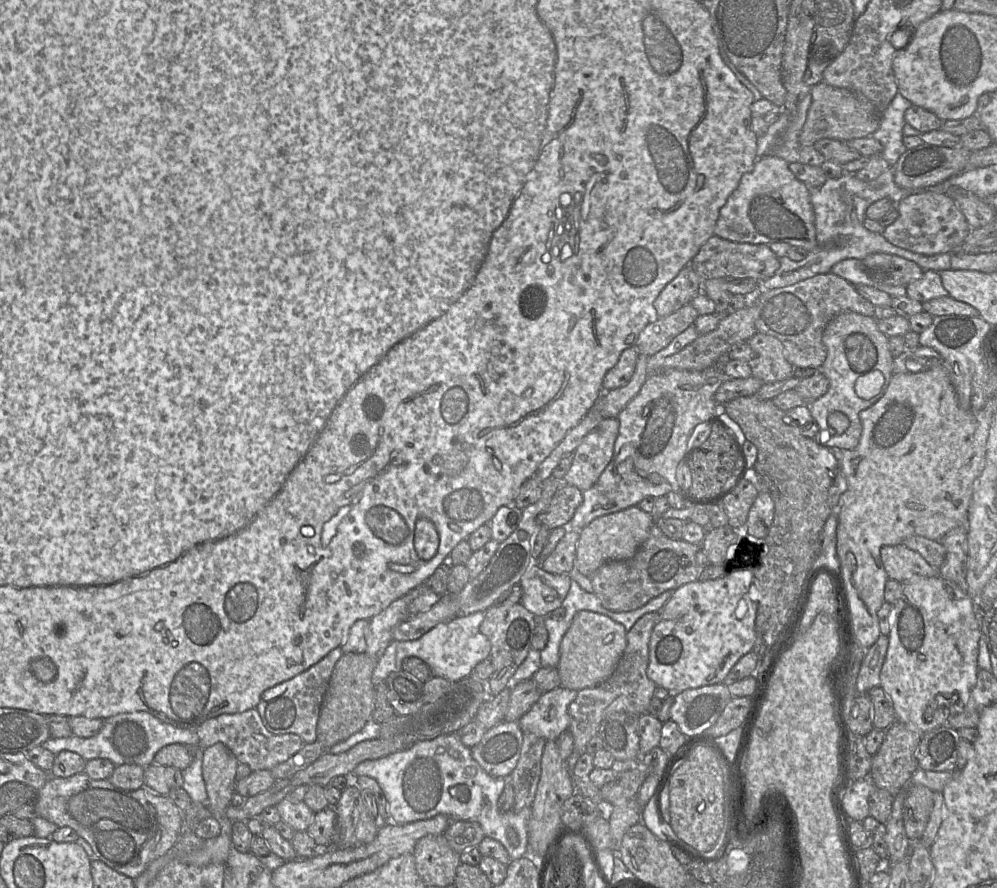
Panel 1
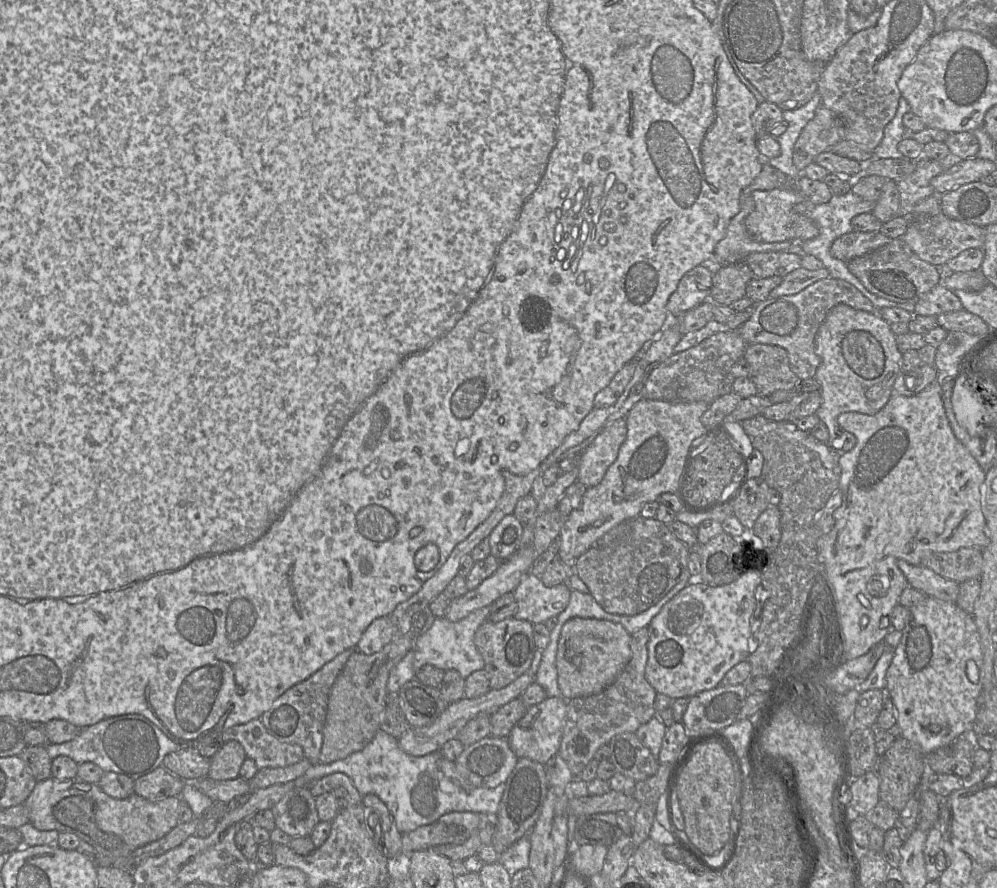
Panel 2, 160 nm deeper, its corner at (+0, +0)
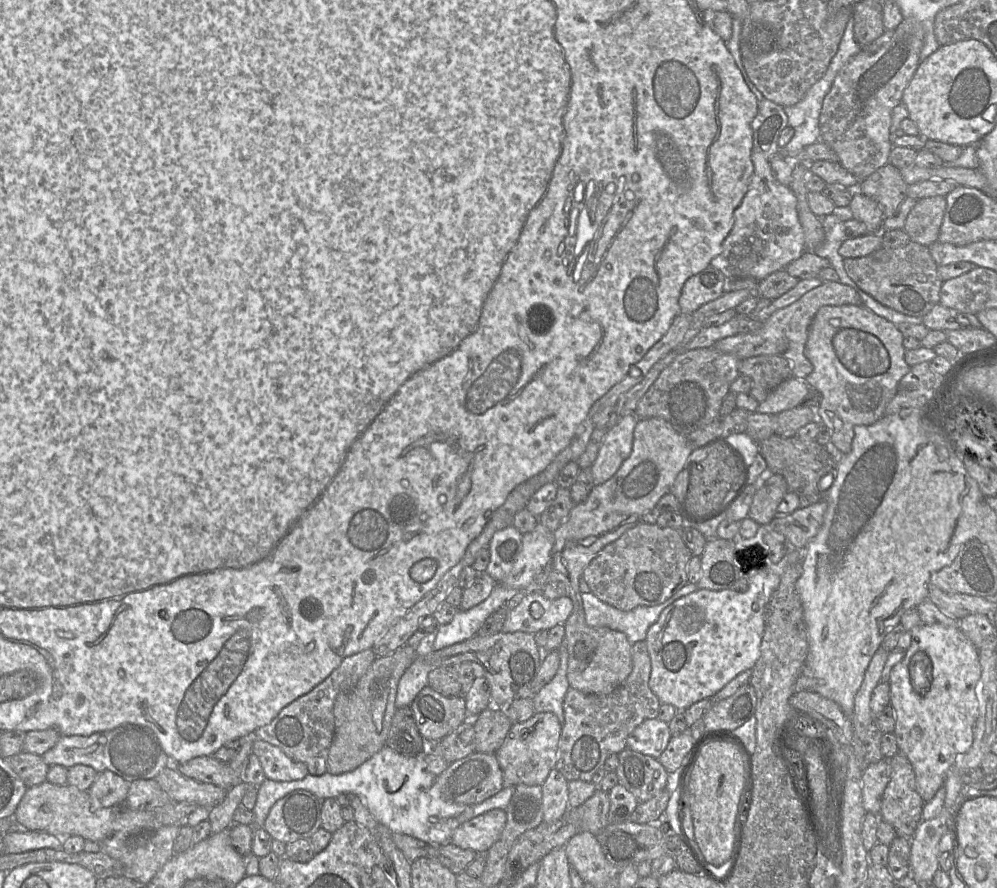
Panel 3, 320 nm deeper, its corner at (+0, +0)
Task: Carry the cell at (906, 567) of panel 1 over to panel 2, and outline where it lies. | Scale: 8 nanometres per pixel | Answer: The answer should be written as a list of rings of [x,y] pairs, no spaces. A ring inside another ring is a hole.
[[[902,559],[897,561],[897,565],[914,589],[925,593],[928,597],[956,603],[959,583],[947,579],[923,565],[912,565]]]

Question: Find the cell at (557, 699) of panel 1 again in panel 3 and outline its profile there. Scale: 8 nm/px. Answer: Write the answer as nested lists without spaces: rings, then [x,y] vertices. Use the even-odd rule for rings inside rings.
[[[551,712],[535,713],[528,720],[513,724],[500,748],[495,752],[503,774],[504,787],[524,784],[541,786],[558,759],[561,724]]]

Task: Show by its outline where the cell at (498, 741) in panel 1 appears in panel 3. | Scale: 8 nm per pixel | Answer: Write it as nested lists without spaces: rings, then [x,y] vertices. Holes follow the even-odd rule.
[[[473,752],[450,764],[437,778],[441,798],[448,803],[479,804],[504,788],[503,774],[495,754]]]

